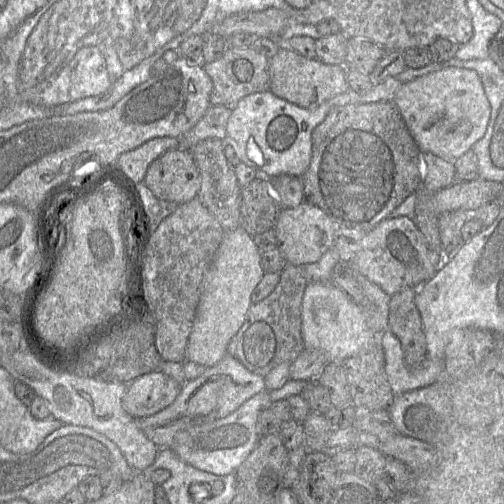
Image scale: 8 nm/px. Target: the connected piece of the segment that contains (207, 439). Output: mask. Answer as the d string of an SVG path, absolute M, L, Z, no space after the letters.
M284 362L271 370L264 377L265 389L248 399L227 417L179 432L171 450L181 460L198 470L216 476L235 473L257 445L260 438L257 424L259 414L271 403L270 392L282 388L290 380L291 364L292 362Z

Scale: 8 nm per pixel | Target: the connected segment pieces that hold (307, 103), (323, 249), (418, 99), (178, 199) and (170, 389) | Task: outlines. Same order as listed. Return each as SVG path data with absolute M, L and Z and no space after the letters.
M282 45L269 61L269 89L279 98L303 108L312 108L348 90L347 70L344 65L325 64L309 59Z
M307 201L296 207L283 208L274 227L277 247L288 264L305 266L318 261L331 247L334 247L336 223L318 206Z
M449 67L403 83L394 101L421 151L449 161L455 161L473 149L474 144L484 136L491 115L491 105L485 95L480 76L476 71L466 68Z
M180 147L154 160L143 184L160 200L182 204L198 196L200 174L190 151Z
M152 371L128 384L122 406L135 419L150 417L169 407L181 387L163 372Z

